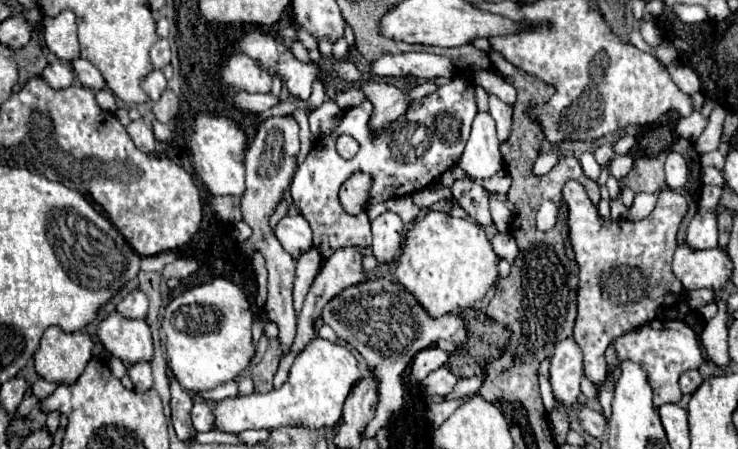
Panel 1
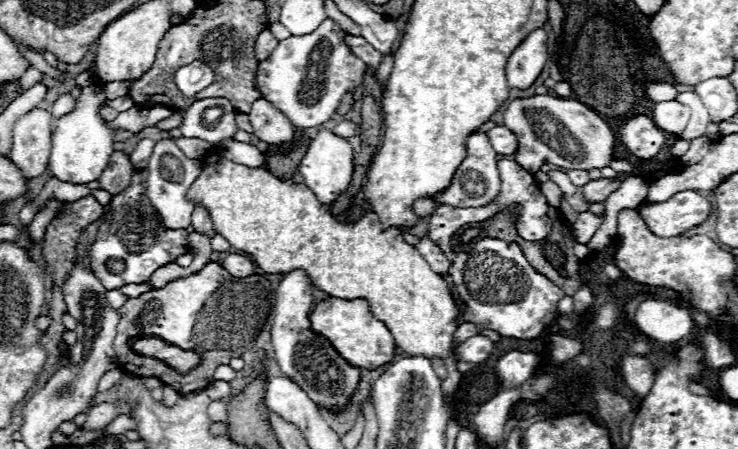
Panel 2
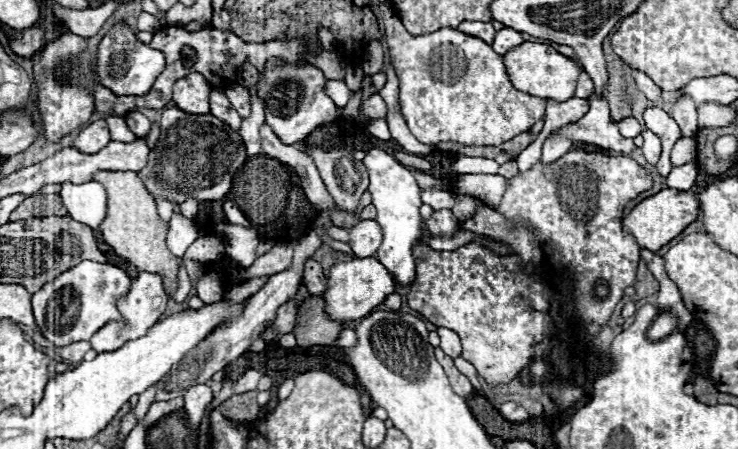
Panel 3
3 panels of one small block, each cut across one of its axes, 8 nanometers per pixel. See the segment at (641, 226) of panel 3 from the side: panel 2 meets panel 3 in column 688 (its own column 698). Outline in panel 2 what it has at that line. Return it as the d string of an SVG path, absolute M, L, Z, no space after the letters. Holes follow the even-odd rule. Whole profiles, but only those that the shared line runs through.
M684 190L666 202L640 206L638 214L656 236L670 238L702 224L710 214L710 202L696 190Z

